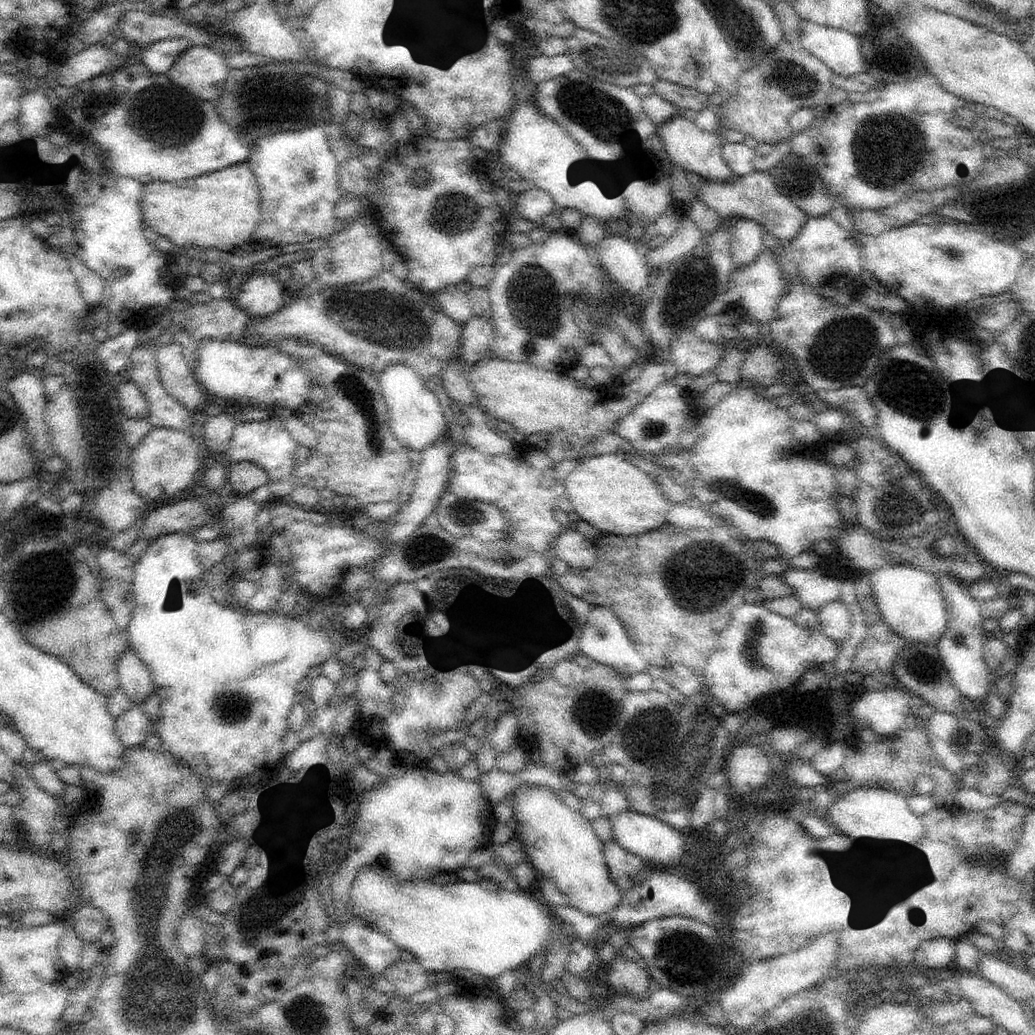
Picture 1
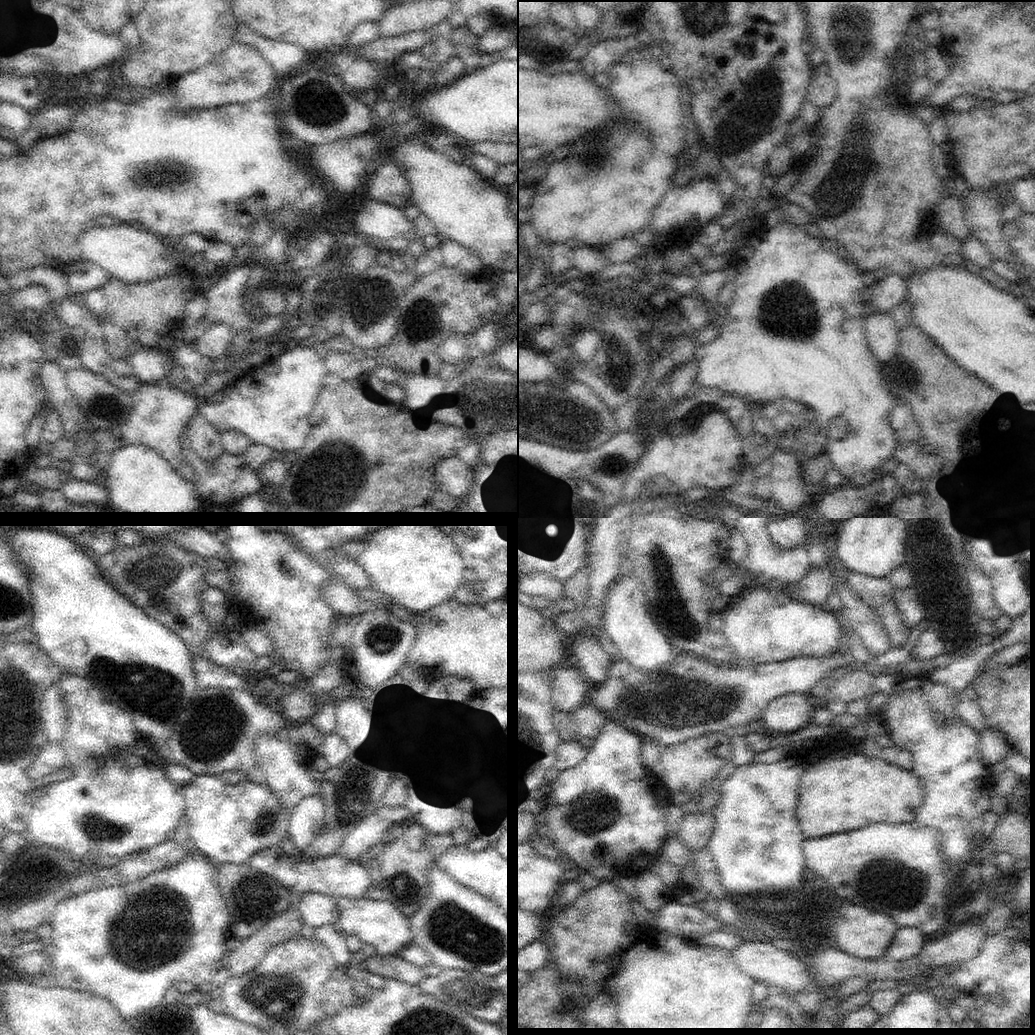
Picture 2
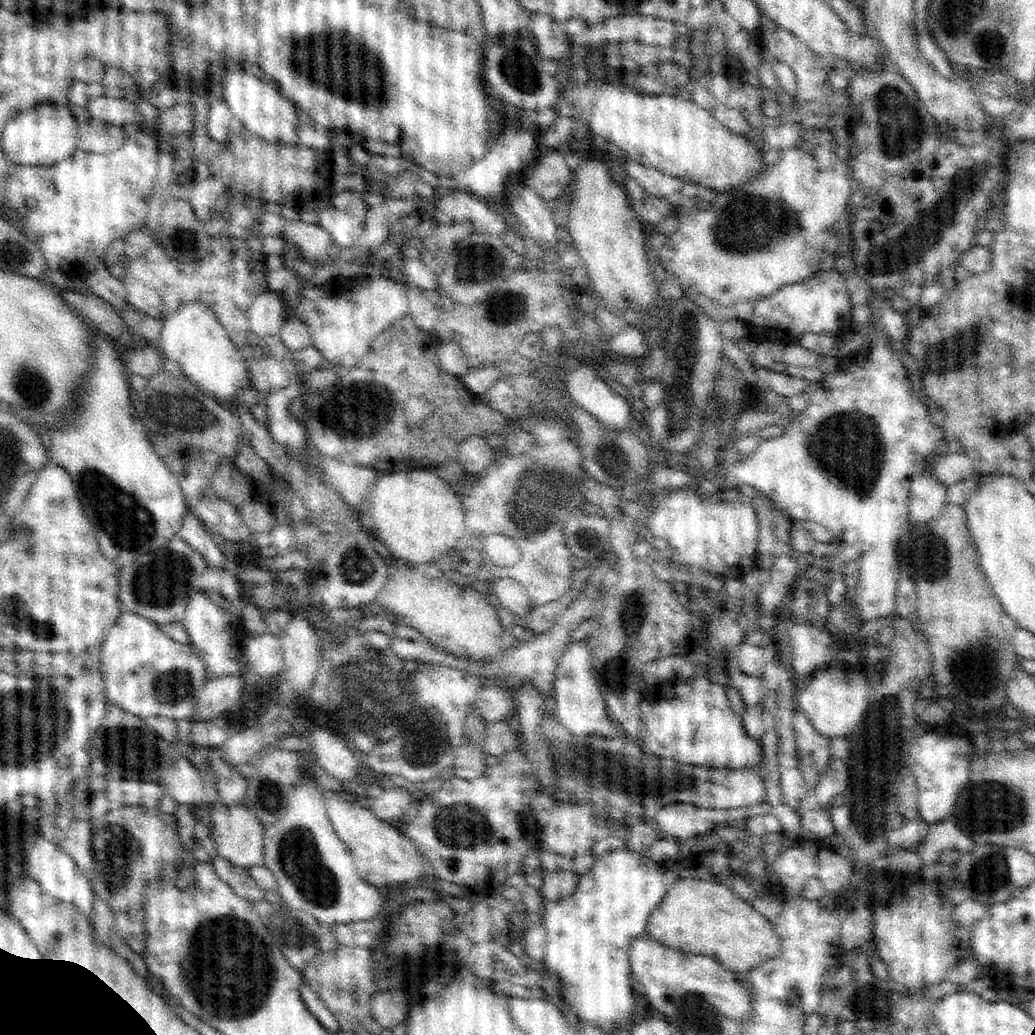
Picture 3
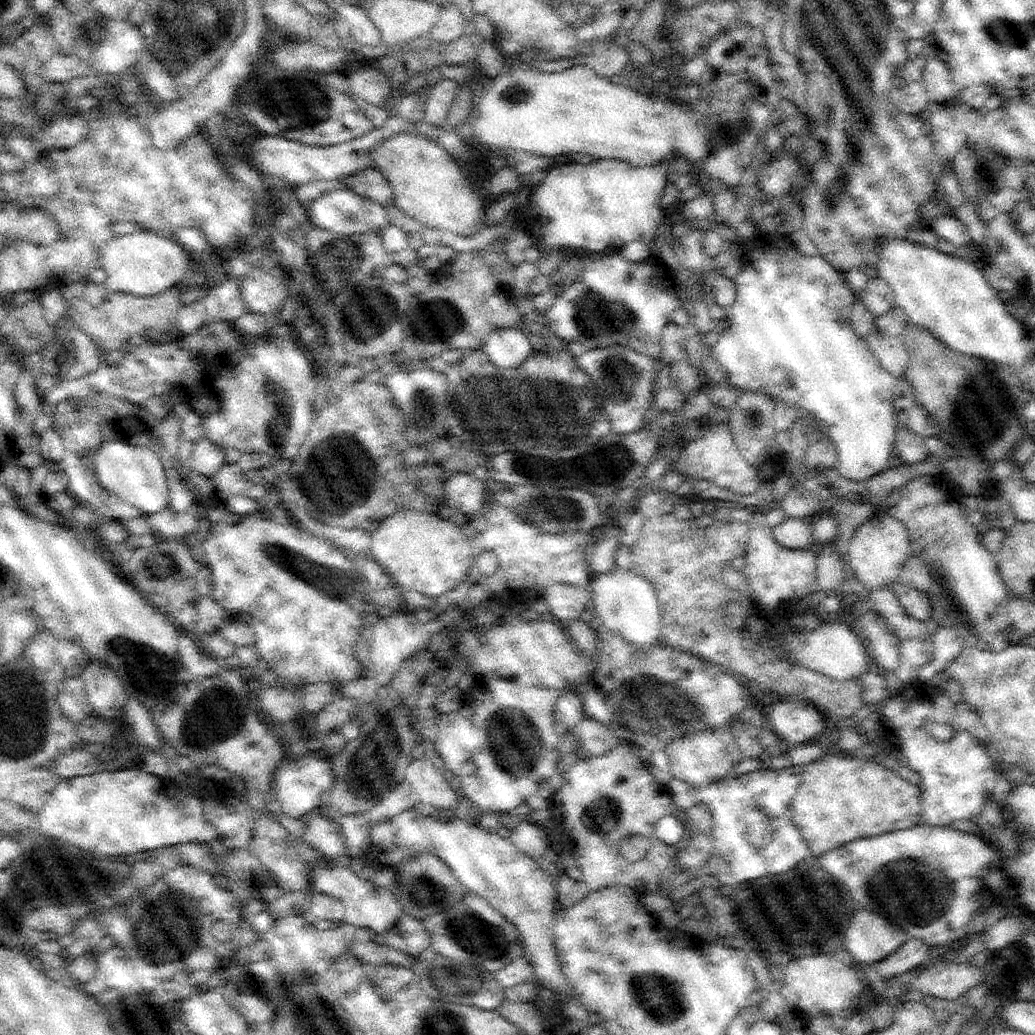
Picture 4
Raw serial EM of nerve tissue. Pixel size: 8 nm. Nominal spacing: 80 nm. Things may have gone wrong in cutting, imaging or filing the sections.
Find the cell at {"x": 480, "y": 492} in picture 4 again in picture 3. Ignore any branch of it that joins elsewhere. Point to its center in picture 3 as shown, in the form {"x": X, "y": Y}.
{"x": 475, "y": 456}

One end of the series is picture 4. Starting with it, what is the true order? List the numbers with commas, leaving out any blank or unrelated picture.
4, 1, 2, 3

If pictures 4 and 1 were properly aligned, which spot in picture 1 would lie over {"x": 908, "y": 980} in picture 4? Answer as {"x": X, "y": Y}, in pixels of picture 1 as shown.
{"x": 166, "y": 29}

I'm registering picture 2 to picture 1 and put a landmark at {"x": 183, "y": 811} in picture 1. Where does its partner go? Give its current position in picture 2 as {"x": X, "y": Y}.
{"x": 831, "y": 212}

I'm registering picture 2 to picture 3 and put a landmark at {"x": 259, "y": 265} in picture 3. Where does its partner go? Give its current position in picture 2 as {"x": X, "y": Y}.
{"x": 175, "y": 392}

